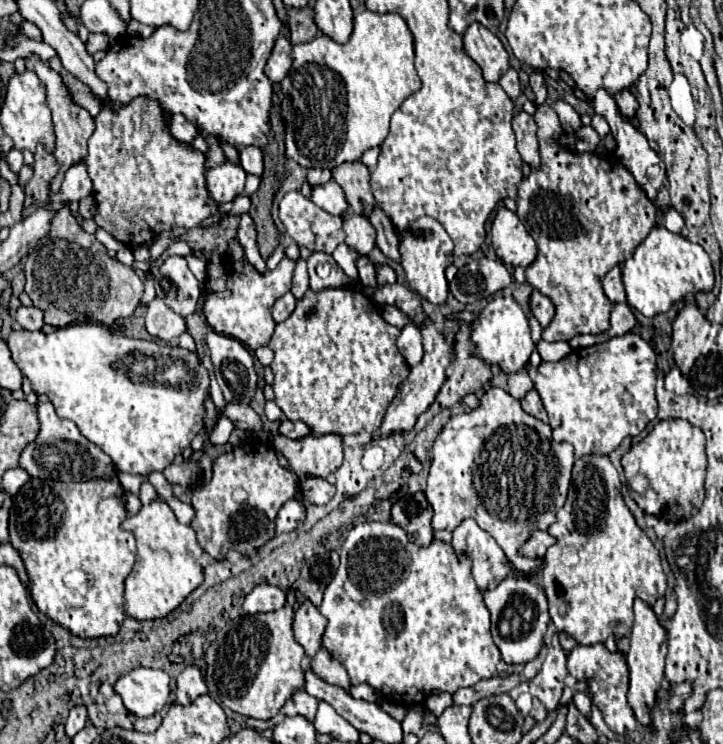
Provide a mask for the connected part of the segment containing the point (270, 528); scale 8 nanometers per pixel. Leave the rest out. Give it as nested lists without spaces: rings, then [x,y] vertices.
[[[246,444],[220,454],[212,466],[212,480],[204,486],[194,488],[192,506],[196,510],[196,518],[192,522],[192,528],[198,534],[198,544],[202,546],[204,552],[208,552],[216,560],[222,560],[228,550],[238,550],[244,556],[252,556],[256,548],[274,538],[274,518],[282,508],[282,504],[294,498],[294,494],[296,494],[296,478],[288,468],[282,468],[278,464],[274,448],[266,444]]]

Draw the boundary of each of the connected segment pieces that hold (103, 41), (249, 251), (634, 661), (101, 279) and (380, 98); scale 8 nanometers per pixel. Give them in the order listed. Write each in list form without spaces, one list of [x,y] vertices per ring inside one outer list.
[[[90,34],[90,36],[88,36],[88,44],[86,44],[86,48],[88,48],[90,54],[100,52],[100,50],[106,50],[108,46],[110,46],[110,38],[108,38],[108,34]]]
[[[248,214],[240,216],[240,224],[238,224],[238,242],[244,248],[244,254],[248,258],[248,262],[256,268],[256,272],[264,274],[266,270],[266,262],[262,260],[258,248],[256,248],[256,230],[254,230],[254,222]]]
[[[642,600],[634,602],[634,626],[630,634],[630,650],[626,656],[628,670],[630,670],[630,690],[628,690],[628,704],[632,706],[636,720],[642,726],[652,728],[652,706],[656,704],[656,694],[662,688],[662,678],[664,678],[664,658],[666,658],[666,630],[658,622],[654,610],[644,604]]]
[[[68,204],[54,214],[50,232],[36,246],[24,262],[26,294],[34,306],[44,310],[46,324],[56,328],[82,322],[110,326],[114,320],[134,314],[144,294],[144,282],[130,266],[114,260],[92,234],[82,230]]]
[[[358,12],[354,32],[346,44],[338,44],[326,34],[318,34],[312,42],[292,48],[292,68],[280,84],[282,118],[286,122],[286,156],[306,168],[328,168],[346,160],[358,160],[366,150],[380,146],[388,136],[390,116],[398,106],[420,90],[420,78],[414,70],[414,42],[408,24],[400,14]]]

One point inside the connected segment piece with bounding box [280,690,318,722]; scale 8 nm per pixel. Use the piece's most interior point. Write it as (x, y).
(300, 703)

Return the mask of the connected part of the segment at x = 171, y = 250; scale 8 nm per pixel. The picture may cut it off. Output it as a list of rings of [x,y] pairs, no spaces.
[[[179,241],[177,243],[171,244],[164,253],[157,259],[157,265],[160,266],[164,260],[171,255],[180,256],[193,256],[193,249],[187,241]]]

